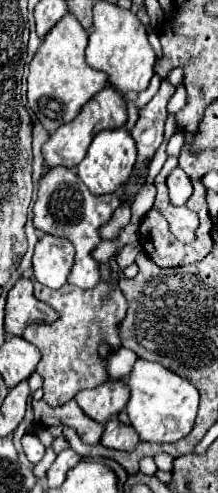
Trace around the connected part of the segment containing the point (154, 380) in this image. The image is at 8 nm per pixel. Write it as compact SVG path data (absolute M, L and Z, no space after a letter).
M138 359L130 373L128 387L132 391L132 397L128 401L126 411L132 427L138 431L142 441L176 443L192 431L200 395L198 395L198 389L192 383L188 383L184 377L172 373L160 363Z

